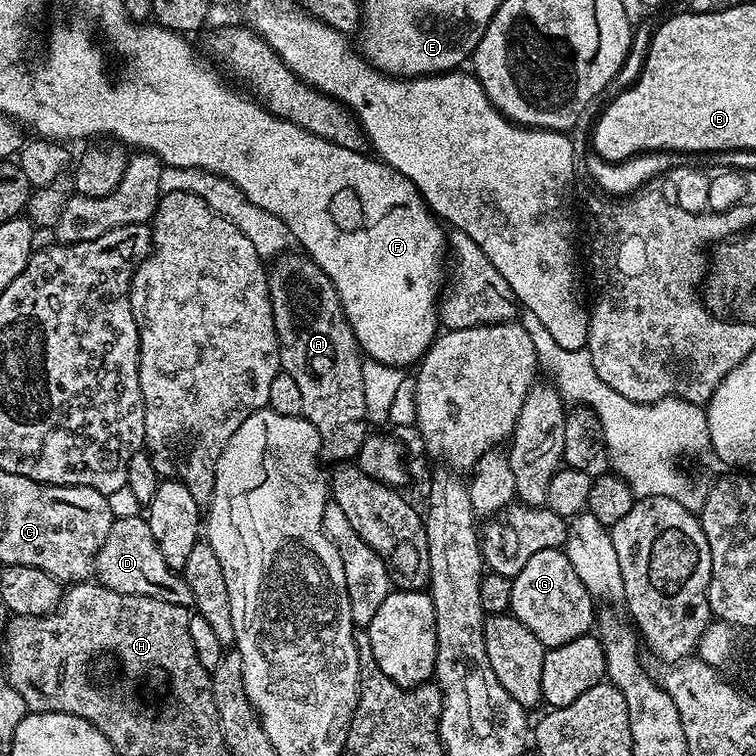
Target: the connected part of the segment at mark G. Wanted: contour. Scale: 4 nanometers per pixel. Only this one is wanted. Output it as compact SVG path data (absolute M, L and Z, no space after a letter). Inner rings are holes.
M558 548L538 550L538 554L533 554L530 562L526 562L526 566L522 566L522 570L518 570L518 574L511 577L511 582L511 615L516 616L518 622L522 622L522 626L526 626L526 630L530 630L530 634L534 634L534 638L538 638L538 642L544 644L545 649L557 648L566 642L574 642L574 638L587 636L593 631L598 620L594 597L583 585L582 579L578 578L578 573L564 550Z

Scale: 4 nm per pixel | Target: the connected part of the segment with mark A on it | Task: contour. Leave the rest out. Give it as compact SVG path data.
M284 254L273 259L267 269L268 297L272 303L274 330L280 347L280 367L283 372L290 374L290 378L294 378L302 394L302 415L312 423L314 430L318 430L320 456L325 461L348 462L358 456L359 448L370 434L366 397L362 390L362 370L366 364L362 359L360 344L354 338L354 330L342 310L338 290L328 275L307 255L292 255Z

